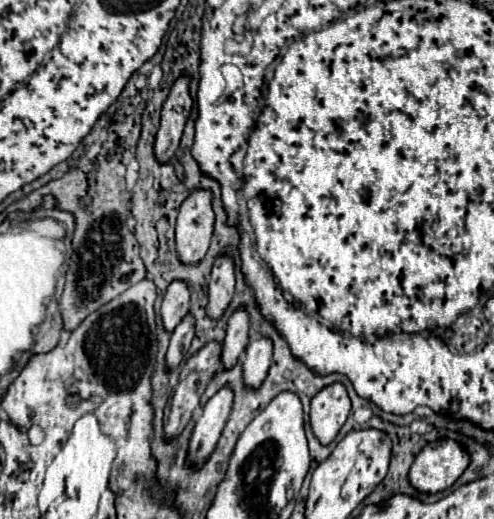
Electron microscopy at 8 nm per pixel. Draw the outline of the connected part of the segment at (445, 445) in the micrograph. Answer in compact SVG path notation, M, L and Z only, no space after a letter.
M440 438L422 448L410 466L410 484L424 494L436 494L450 488L466 470L470 458L456 440Z

